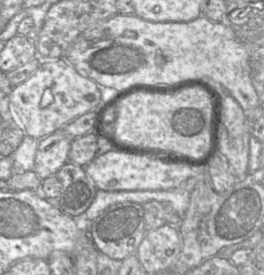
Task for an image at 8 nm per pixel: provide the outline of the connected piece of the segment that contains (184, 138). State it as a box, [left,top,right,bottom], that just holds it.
[105,87,211,160]

